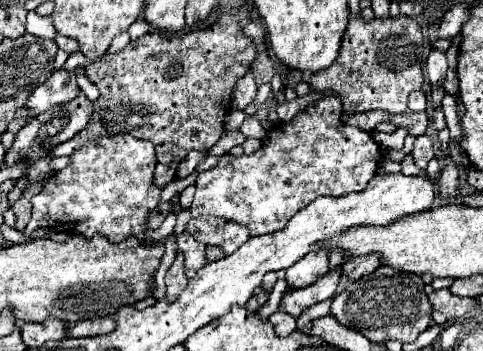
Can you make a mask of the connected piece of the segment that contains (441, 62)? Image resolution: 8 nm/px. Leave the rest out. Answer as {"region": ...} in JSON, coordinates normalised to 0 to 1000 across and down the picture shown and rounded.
{"region":[[[894,137],[886,171],[882,171],[882,205],[886,205],[886,228],[907,234],[907,228],[919,228],[923,217],[923,199],[928,199],[928,177],[923,177],[923,148],[919,142],[907,142],[907,137]]]}

